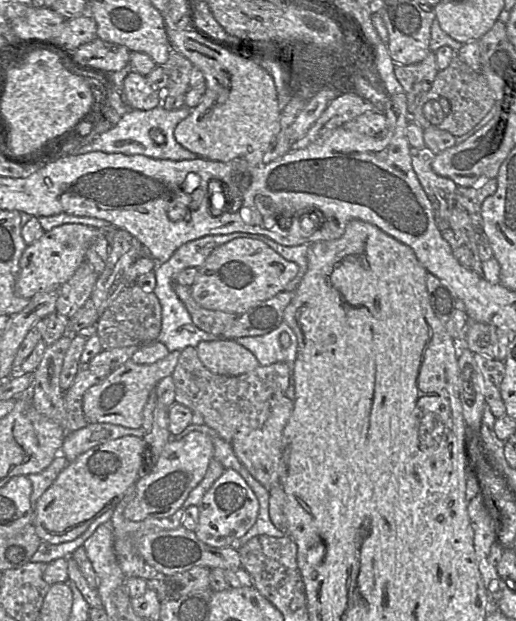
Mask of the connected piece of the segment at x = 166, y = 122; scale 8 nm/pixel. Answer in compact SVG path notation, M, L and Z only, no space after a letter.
M161 105L152 110L128 109L121 120L107 132L98 136L91 143L72 151L69 155L83 155L89 152L121 153L125 155L143 155L153 159L173 161L193 160L198 156L182 147L175 139L176 126L187 118L193 109L183 105L168 111Z

